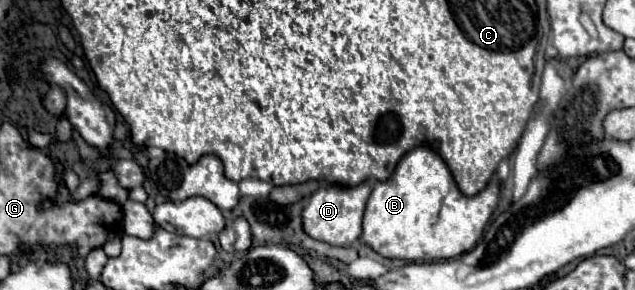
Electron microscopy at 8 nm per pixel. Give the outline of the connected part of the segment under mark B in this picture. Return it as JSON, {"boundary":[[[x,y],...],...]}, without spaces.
{"boundary":[[[417,146],[399,160],[389,180],[373,184],[361,238],[385,258],[433,262],[461,256],[483,236],[483,230],[497,208],[499,188],[499,180],[493,178],[479,194],[465,196],[445,160],[431,148]]]}

